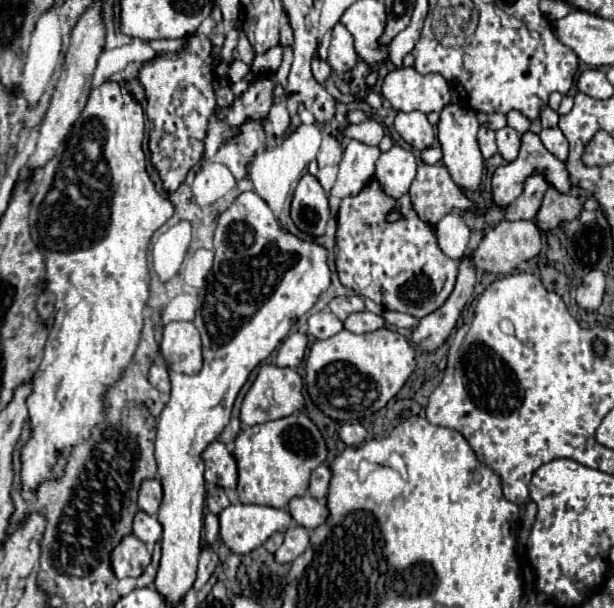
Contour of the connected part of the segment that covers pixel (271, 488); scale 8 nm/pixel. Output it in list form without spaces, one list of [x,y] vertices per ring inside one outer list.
[[[291,413],[287,417],[245,427],[237,439],[233,457],[237,461],[237,495],[241,503],[269,505],[285,509],[293,497],[301,497],[309,485],[309,473],[325,463],[327,447],[317,425],[305,413]]]

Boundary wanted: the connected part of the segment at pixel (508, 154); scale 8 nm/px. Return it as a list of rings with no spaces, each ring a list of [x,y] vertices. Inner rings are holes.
[[[505,125],[503,129],[497,131],[497,147],[499,147],[499,153],[503,155],[505,161],[513,161],[519,153],[519,133],[515,129],[511,129],[509,125]]]

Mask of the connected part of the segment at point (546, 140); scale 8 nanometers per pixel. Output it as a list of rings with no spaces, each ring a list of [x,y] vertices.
[[[549,127],[549,129],[543,129],[539,133],[543,145],[561,161],[567,161],[567,155],[569,155],[569,143],[565,141],[565,135],[561,133],[559,127]]]

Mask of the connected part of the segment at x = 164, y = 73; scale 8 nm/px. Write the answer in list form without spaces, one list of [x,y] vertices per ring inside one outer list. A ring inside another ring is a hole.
[[[193,33],[185,41],[185,49],[177,51],[177,57],[155,55],[137,73],[139,83],[145,87],[147,121],[149,121],[149,153],[151,165],[157,169],[163,191],[173,193],[185,181],[189,169],[197,165],[205,153],[205,137],[211,115],[217,109],[215,103],[215,67],[213,67],[213,43],[201,33]]]

